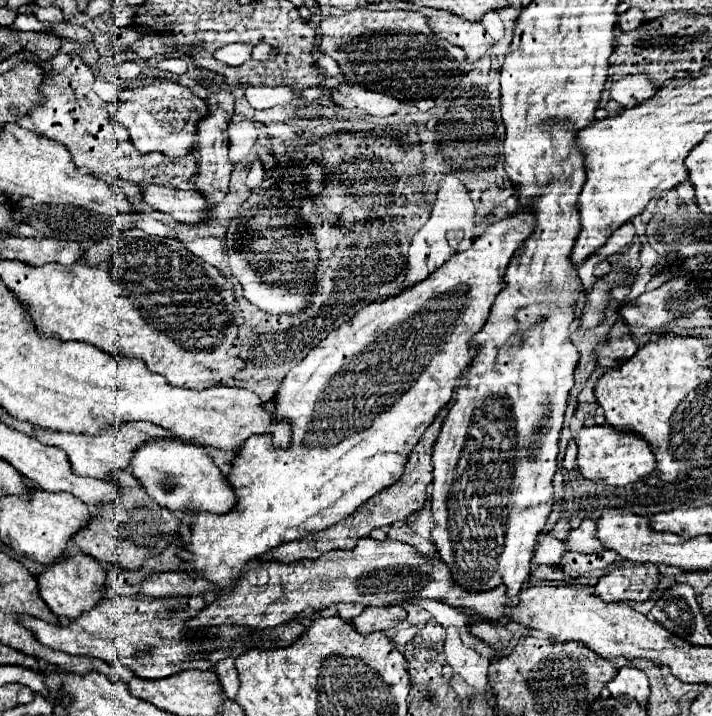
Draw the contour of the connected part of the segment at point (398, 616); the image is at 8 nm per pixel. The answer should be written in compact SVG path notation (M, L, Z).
M366 606L360 616L354 618L354 626L358 632L368 634L376 630L394 628L396 624L406 620L406 610L402 606Z

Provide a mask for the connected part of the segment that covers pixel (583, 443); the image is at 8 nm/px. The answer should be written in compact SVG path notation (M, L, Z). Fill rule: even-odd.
M610 424L602 426L588 426L582 428L576 436L578 442L578 470L584 478L598 482L602 486L626 486L630 482L638 482L650 474L656 472L656 458L652 456L652 448L648 448L648 442L632 432L616 430Z

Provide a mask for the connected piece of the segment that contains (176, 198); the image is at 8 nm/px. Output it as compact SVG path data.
M148 184L142 186L142 198L148 206L170 214L178 222L198 224L200 220L206 220L210 216L202 194L196 190L178 190L178 188Z

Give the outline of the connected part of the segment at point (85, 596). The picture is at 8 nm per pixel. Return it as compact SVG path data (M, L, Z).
M78 552L78 554L64 554L60 560L44 566L44 570L36 576L36 582L42 600L58 618L76 618L104 598L106 590L104 578L106 578L104 568L94 558L84 552Z

